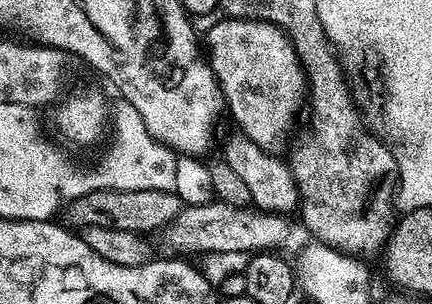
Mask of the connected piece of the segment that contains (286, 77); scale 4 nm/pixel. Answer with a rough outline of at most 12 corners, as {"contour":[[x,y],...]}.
{"contour":[[225,17],[204,50],[241,137],[281,151],[308,90],[291,36]]}

